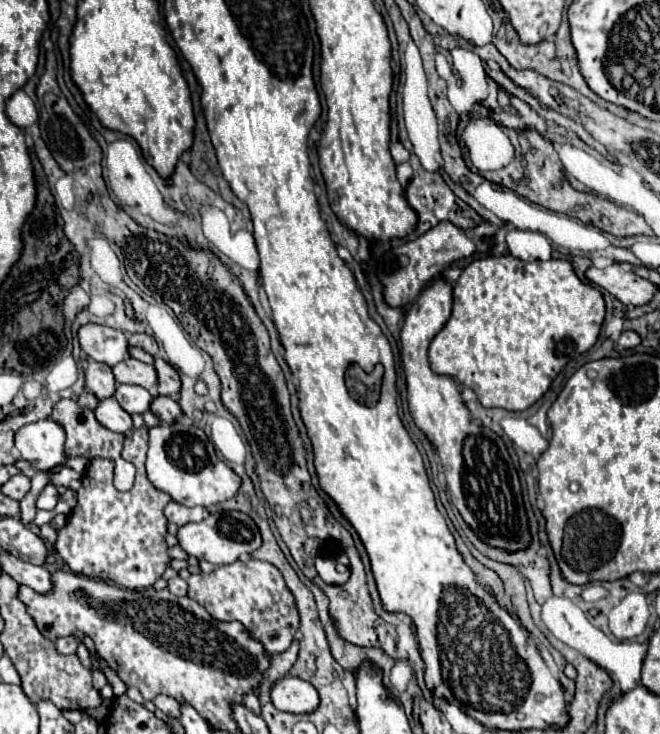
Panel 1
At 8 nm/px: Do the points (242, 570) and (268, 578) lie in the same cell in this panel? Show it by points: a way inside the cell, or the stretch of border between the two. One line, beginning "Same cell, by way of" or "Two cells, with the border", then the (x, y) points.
Same cell, by way of (255, 576)

